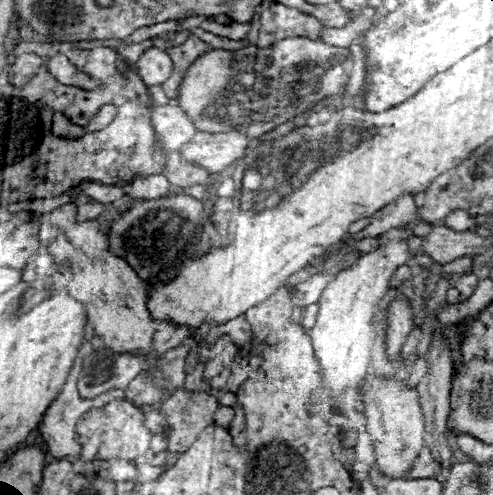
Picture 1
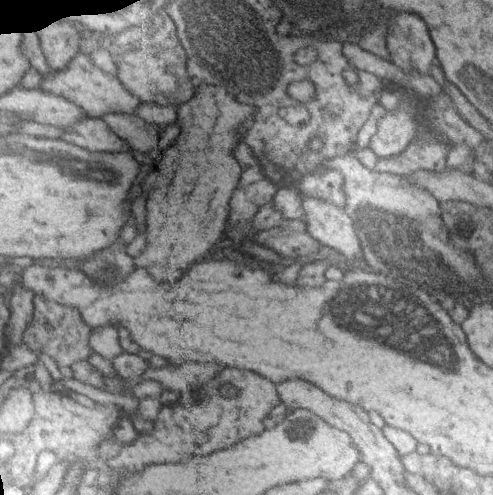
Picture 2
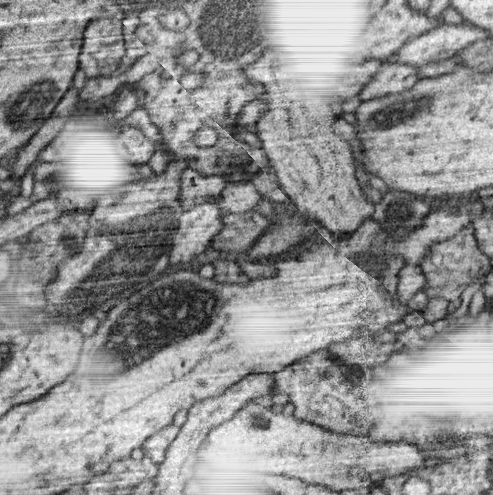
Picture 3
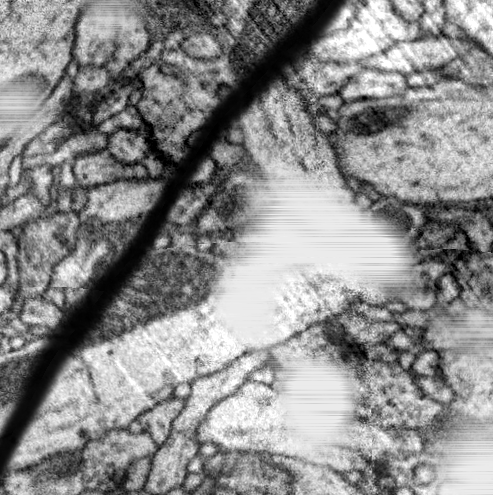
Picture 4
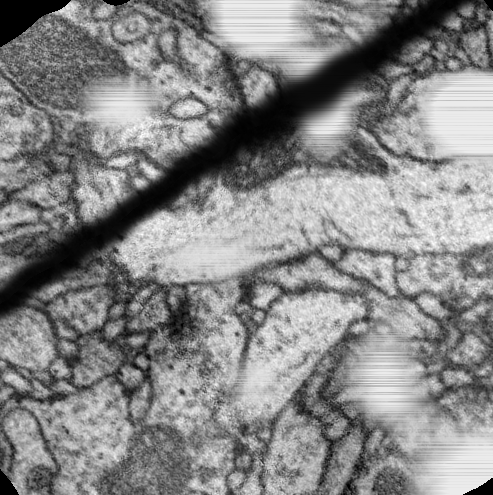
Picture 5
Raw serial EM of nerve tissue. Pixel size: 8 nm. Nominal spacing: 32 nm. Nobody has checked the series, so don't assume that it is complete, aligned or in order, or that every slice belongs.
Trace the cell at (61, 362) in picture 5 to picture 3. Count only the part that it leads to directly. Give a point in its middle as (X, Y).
(437, 309)

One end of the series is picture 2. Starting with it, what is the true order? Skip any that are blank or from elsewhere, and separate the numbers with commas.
2, 3, 4, 5, 1

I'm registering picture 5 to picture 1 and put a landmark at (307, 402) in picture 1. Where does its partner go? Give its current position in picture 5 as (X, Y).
(219, 406)

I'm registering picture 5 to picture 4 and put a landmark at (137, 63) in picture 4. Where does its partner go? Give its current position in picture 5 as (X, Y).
(191, 11)

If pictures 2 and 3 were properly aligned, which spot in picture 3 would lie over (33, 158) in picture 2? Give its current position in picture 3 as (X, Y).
(459, 91)

